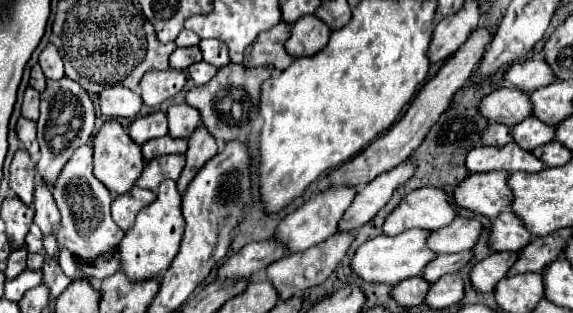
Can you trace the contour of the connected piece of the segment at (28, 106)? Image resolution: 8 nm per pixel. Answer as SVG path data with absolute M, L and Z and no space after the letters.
M26 88L24 102L22 102L22 116L36 120L38 118L38 104L40 104L40 94L34 88Z

